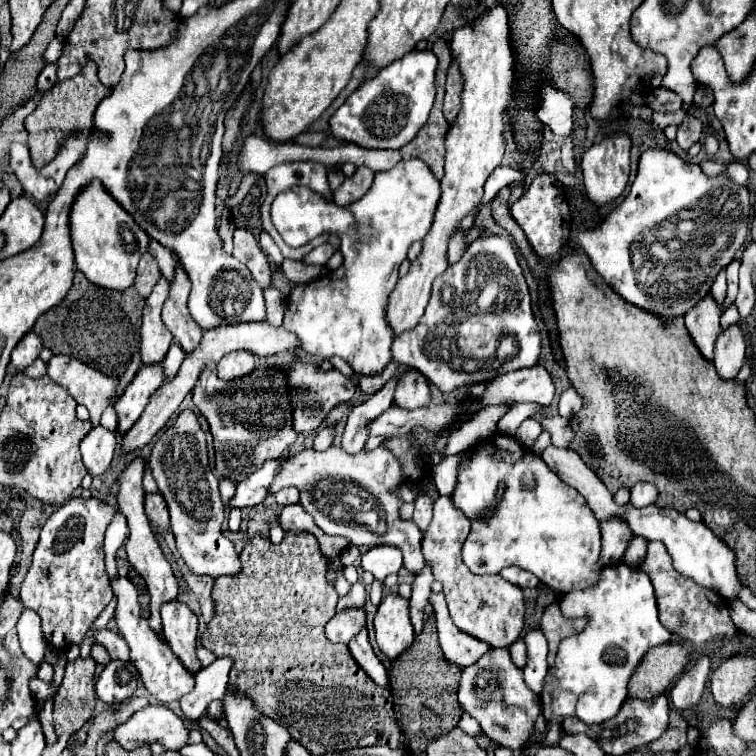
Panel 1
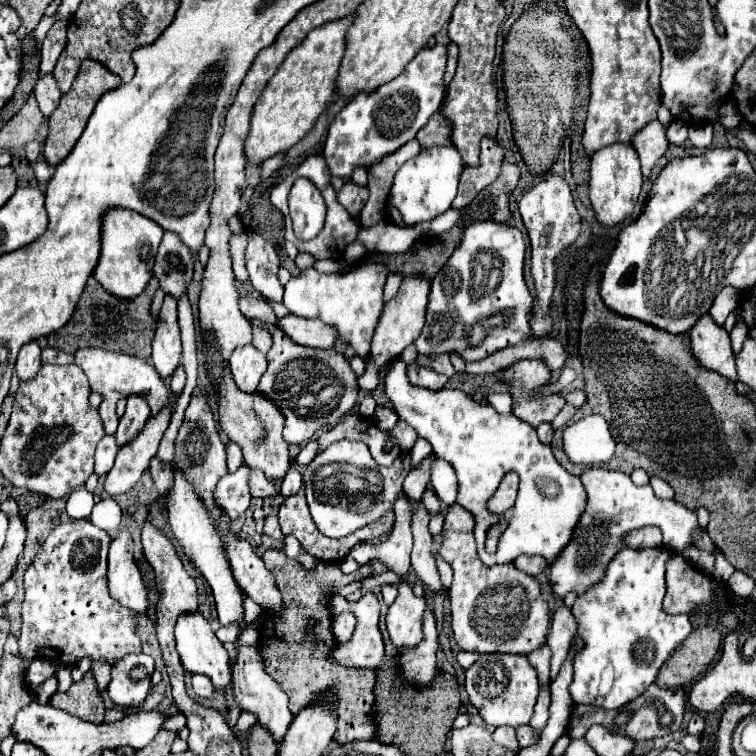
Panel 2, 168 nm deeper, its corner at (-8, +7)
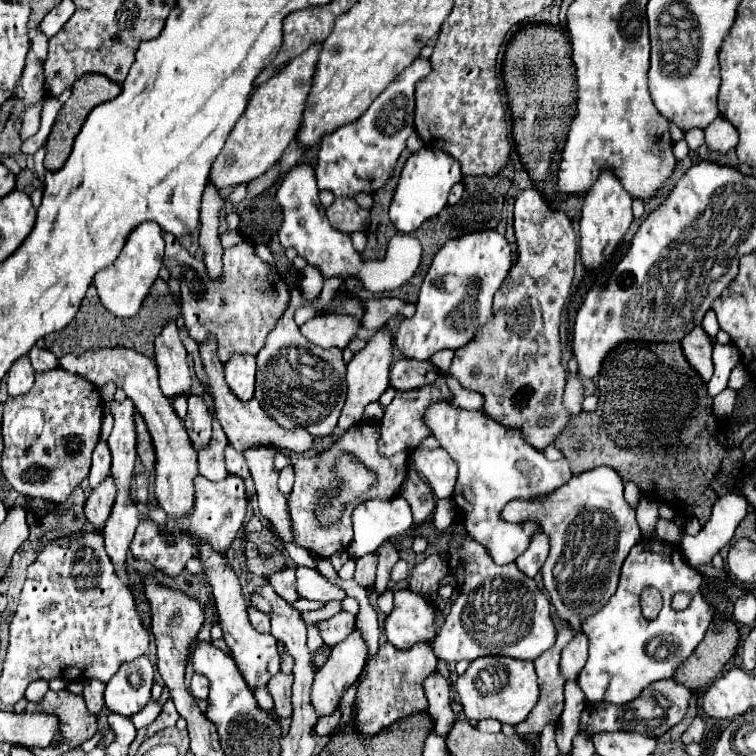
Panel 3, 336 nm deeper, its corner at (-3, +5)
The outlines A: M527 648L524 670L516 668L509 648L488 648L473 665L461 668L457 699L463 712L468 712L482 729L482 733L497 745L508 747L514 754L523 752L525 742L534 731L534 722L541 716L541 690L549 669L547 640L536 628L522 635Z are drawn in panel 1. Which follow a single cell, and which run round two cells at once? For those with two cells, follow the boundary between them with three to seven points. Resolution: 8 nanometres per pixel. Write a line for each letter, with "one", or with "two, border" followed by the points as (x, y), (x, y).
A: two, border (523, 670), (522, 676), (525, 684), (538, 695)

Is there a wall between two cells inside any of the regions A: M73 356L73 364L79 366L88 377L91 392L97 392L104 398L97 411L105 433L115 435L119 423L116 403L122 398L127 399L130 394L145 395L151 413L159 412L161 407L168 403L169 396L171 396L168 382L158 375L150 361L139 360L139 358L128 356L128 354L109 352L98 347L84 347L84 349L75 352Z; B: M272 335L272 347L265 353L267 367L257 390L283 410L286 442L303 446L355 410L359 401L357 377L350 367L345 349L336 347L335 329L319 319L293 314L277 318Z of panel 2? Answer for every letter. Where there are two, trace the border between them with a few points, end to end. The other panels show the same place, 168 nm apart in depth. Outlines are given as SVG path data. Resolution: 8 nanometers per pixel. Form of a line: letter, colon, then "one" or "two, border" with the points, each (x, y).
A: one
B: two, border (274, 328), (278, 328), (292, 341), (301, 345), (316, 348), (336, 347)

